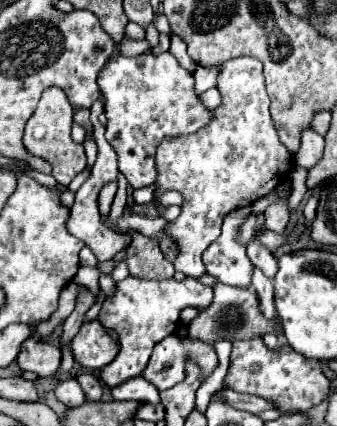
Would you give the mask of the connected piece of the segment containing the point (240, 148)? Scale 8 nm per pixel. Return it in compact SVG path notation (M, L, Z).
M236 57L224 63L224 69L218 77L216 87L222 93L222 105L214 109L214 119L202 127L200 131L186 135L186 137L168 137L160 143L156 149L156 195L162 191L178 191L184 197L182 213L178 215L176 221L168 223L166 231L172 235L180 247L173 265L178 271L184 271L188 277L198 278L206 273L202 262L204 249L220 235L222 227L222 217L230 213L232 209L252 205L256 199L268 195L278 183L268 183L270 179L286 179L292 165L290 165L290 155L288 149L280 143L278 133L272 125L270 117L270 99L266 95L264 79L262 79L262 67L260 61L254 57Z

